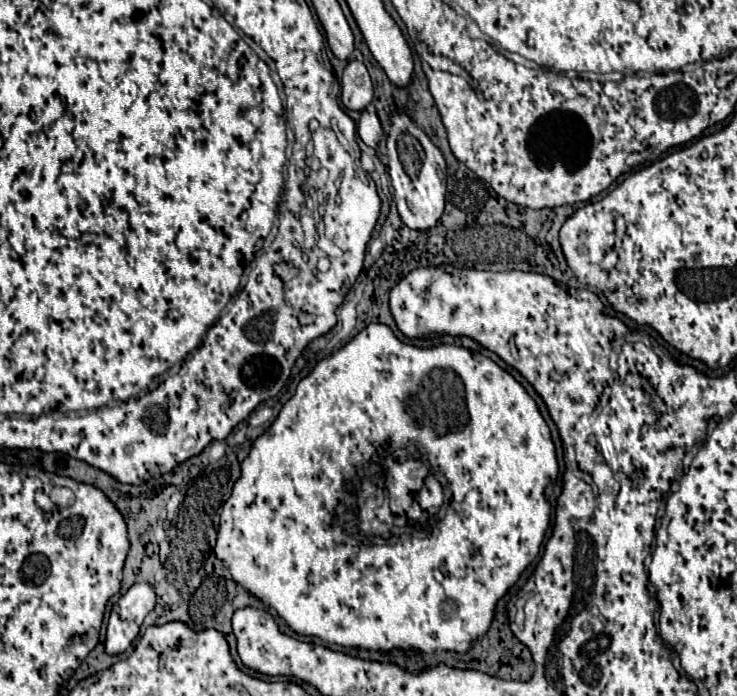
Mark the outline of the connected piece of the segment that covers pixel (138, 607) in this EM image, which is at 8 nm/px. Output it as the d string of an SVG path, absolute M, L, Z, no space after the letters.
M147 582L133 584L113 606L107 626L107 652L125 652L133 638L139 634L139 626L145 616L155 608L155 590Z

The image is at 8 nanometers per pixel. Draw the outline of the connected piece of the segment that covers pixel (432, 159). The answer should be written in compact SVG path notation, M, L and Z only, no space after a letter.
M395 114L387 138L387 166L395 188L395 204L403 224L411 230L429 230L437 224L445 206L445 158L405 114Z

